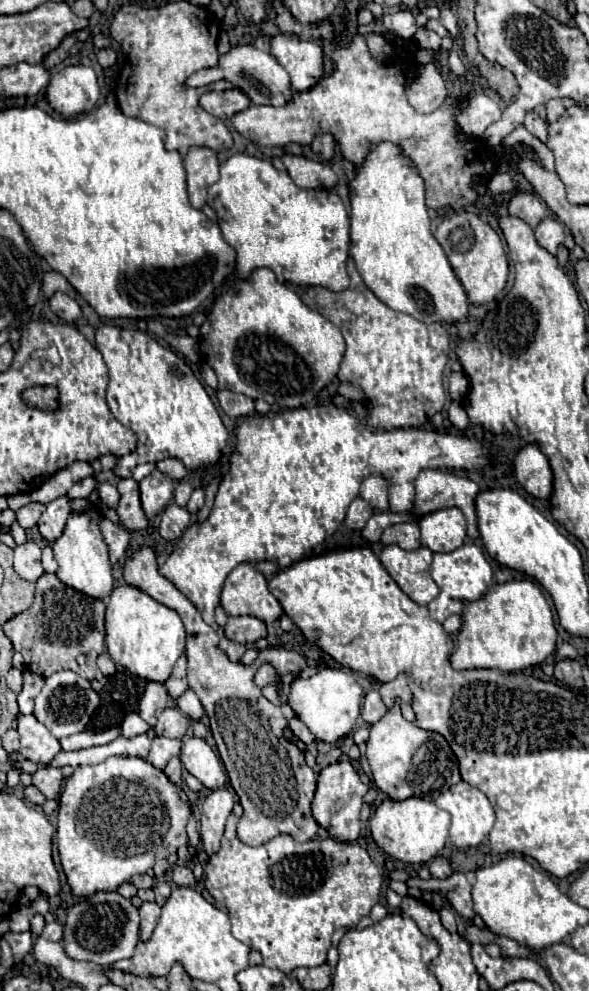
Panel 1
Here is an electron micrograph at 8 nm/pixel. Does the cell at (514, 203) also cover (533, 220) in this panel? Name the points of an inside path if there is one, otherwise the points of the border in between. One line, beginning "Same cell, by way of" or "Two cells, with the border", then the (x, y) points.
Same cell, by way of (527, 205)

